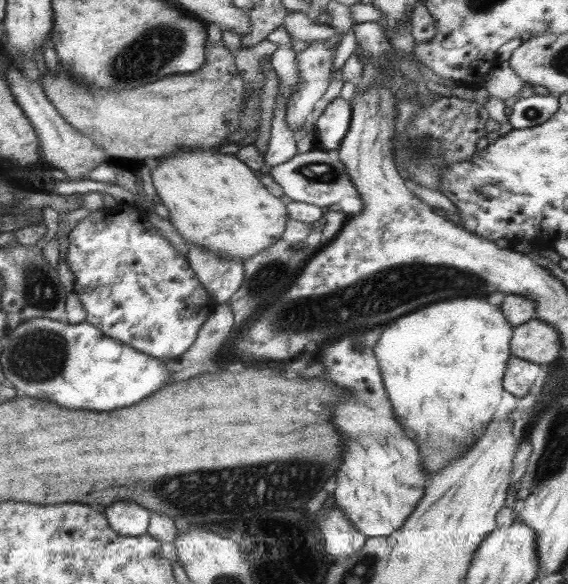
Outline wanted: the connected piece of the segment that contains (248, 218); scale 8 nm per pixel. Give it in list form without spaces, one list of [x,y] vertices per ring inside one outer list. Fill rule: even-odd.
[[[196,149],[178,157],[170,154],[158,162],[149,176],[168,210],[167,221],[180,237],[208,253],[221,253],[244,262],[281,238],[287,209],[278,197],[266,191],[246,164],[232,154],[214,151]]]

